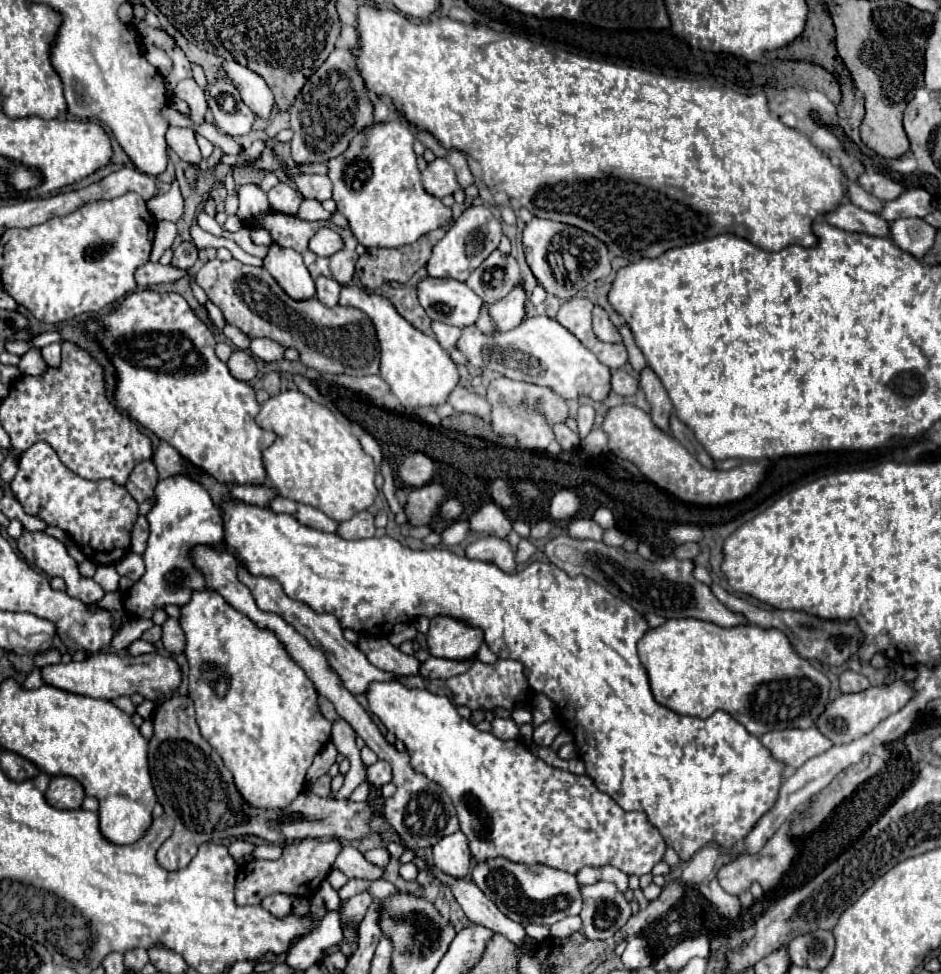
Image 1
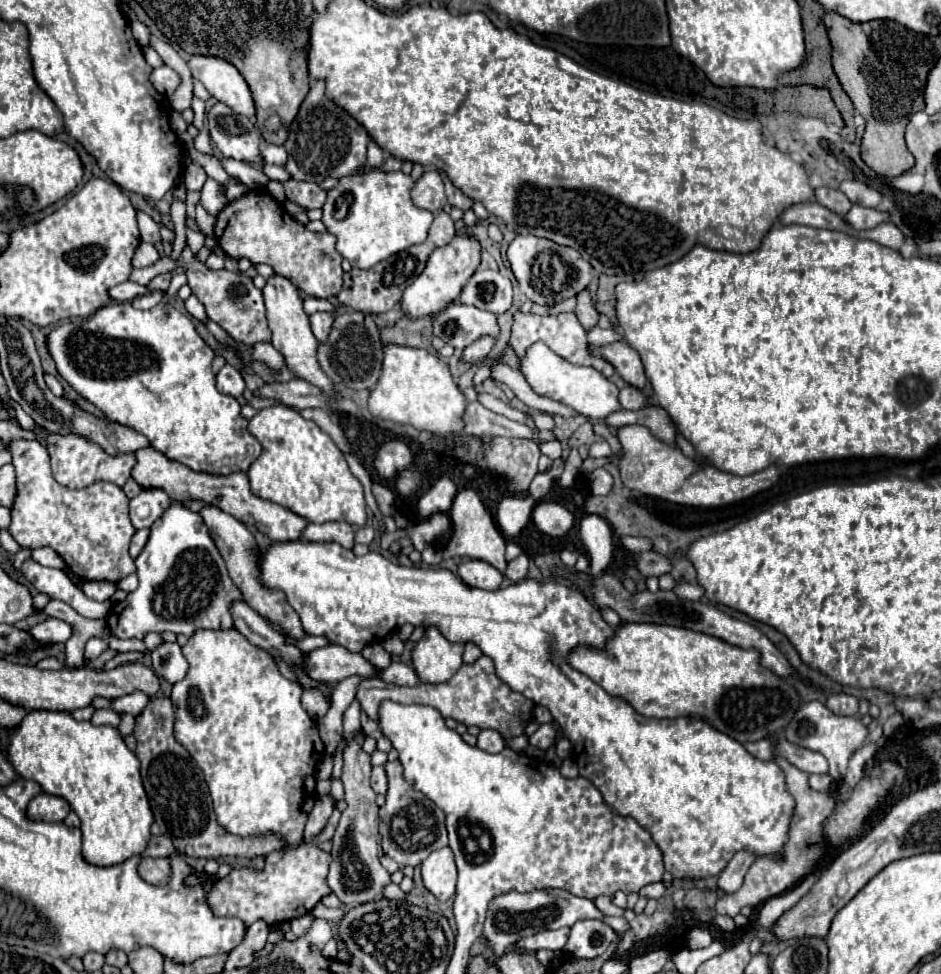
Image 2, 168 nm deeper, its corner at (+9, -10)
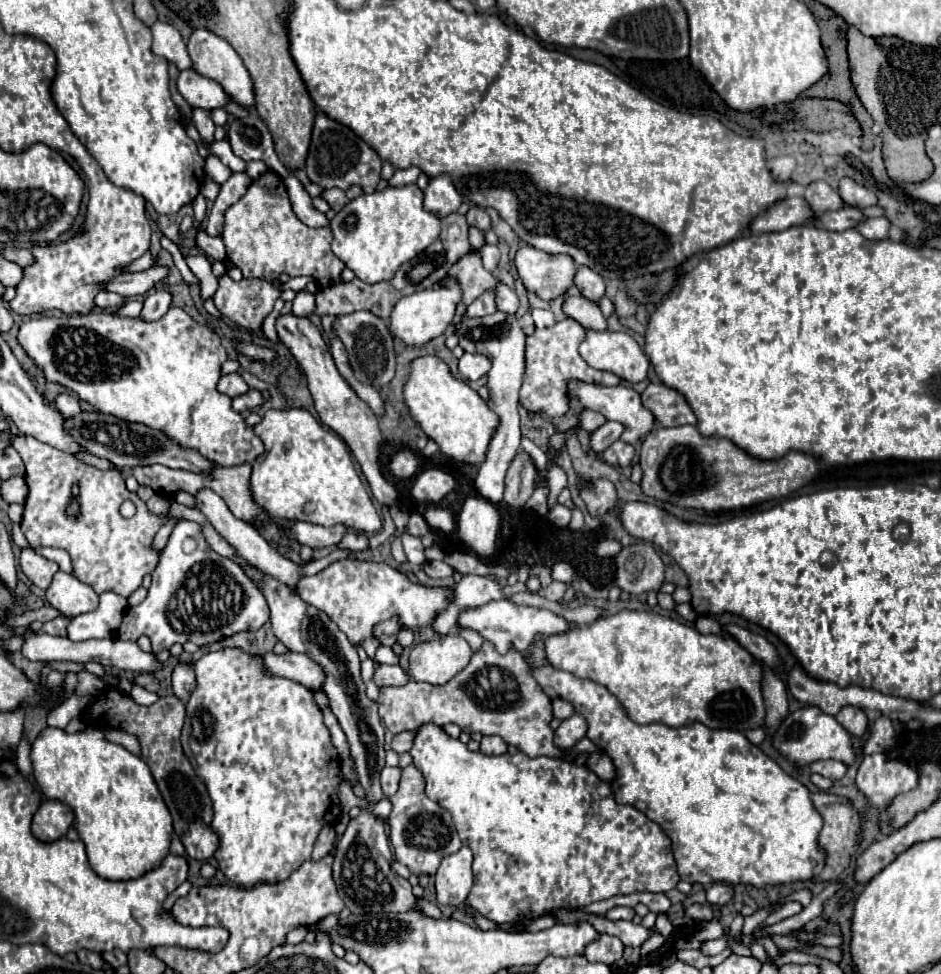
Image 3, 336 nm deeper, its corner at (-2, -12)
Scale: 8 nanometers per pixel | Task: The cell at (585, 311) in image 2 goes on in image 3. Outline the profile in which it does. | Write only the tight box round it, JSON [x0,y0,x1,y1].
[575,267,605,303]

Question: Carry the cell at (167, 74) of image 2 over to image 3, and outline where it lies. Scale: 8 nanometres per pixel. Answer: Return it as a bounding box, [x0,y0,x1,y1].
[177,69,231,111]

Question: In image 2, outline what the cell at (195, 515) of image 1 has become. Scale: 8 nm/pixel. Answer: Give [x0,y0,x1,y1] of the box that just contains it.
[108,503,242,639]

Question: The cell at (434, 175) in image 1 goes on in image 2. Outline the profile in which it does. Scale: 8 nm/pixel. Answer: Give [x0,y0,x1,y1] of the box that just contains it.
[412,169,446,211]

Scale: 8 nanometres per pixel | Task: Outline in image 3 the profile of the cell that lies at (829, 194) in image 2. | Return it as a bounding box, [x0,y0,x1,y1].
[805,181,841,215]

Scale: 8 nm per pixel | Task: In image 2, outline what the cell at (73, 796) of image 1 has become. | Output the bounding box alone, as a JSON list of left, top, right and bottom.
[28,793,70,821]

